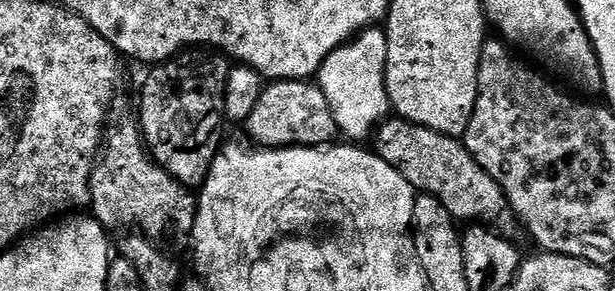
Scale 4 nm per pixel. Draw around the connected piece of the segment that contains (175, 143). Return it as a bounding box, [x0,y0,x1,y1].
[139,48,231,188]

